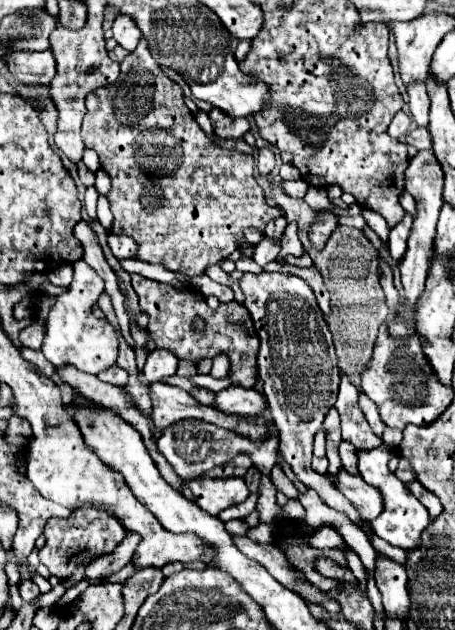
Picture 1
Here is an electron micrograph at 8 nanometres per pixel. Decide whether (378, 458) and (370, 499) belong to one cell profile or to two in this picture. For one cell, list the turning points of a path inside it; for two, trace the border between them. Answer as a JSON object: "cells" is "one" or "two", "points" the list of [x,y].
{"cells":"two","points":[[359,475],[362,476],[363,481],[379,490],[383,500],[382,513],[375,520],[368,522]]}

